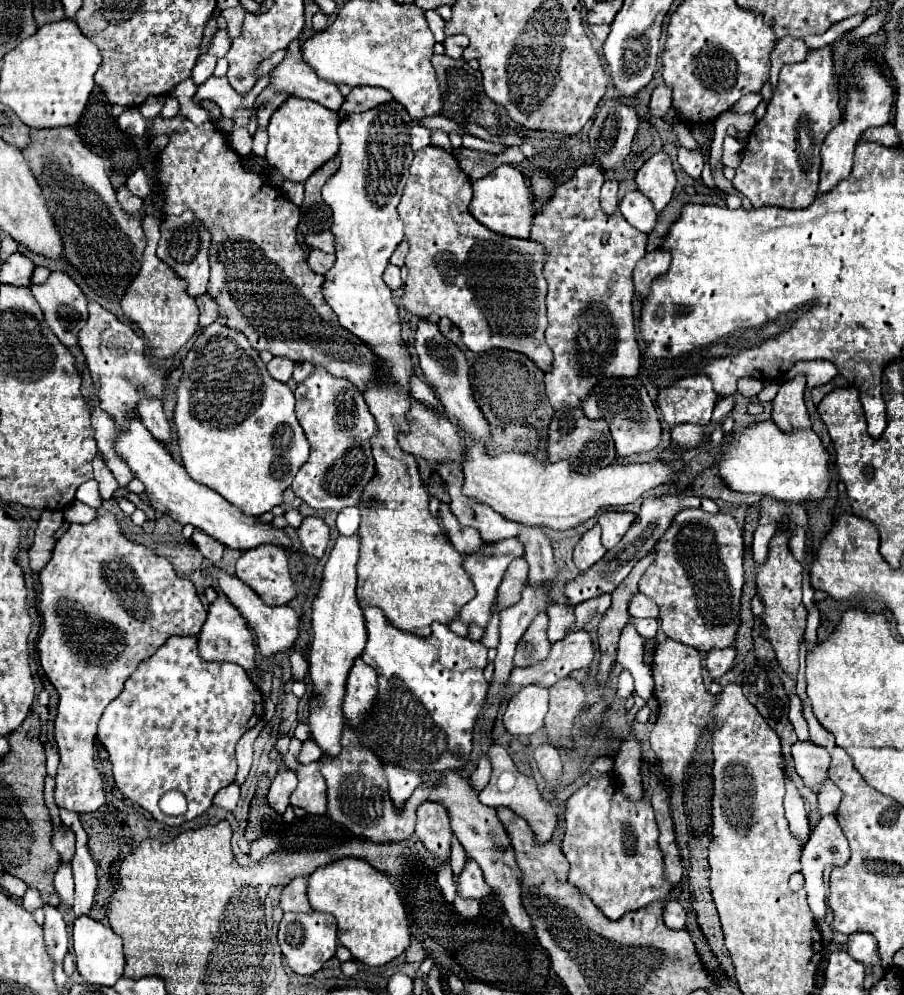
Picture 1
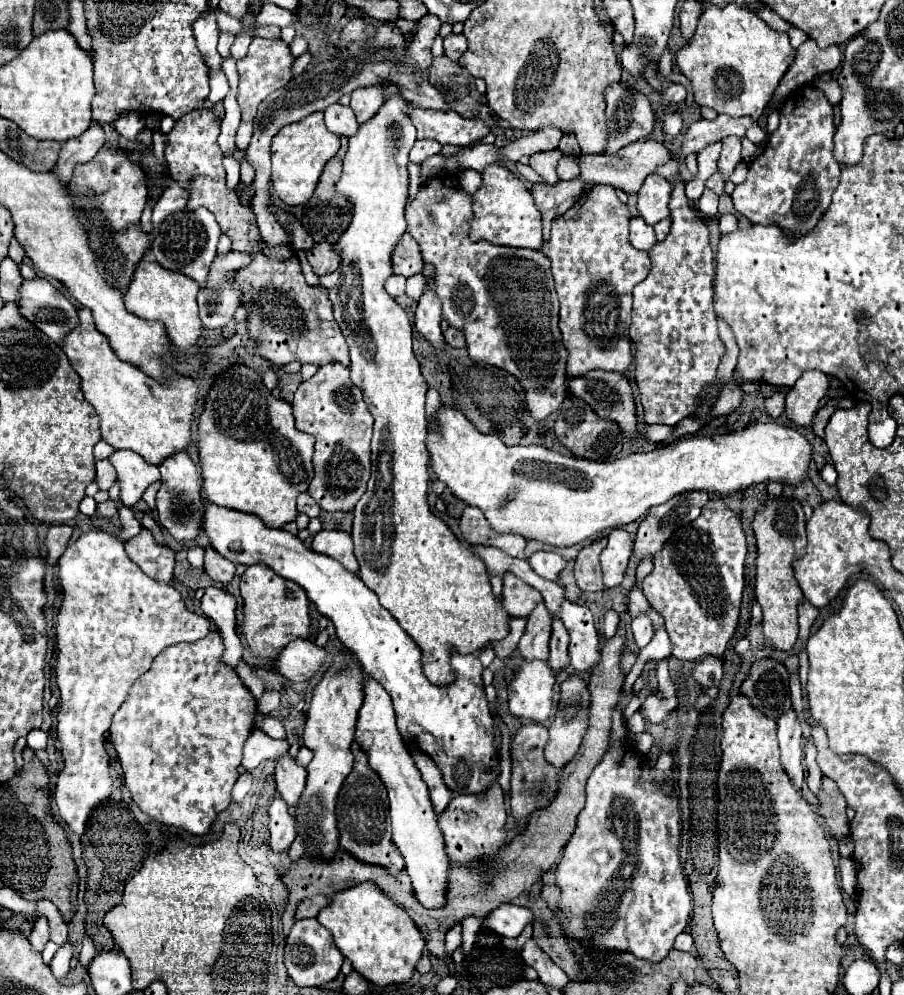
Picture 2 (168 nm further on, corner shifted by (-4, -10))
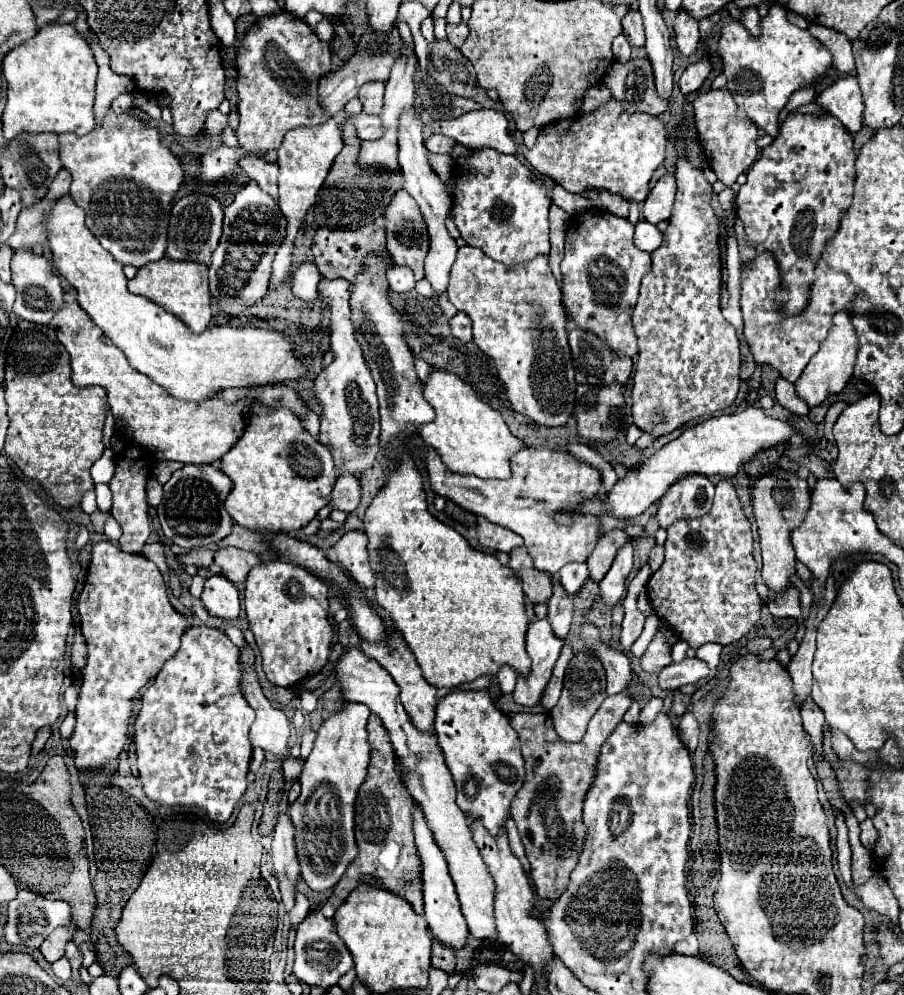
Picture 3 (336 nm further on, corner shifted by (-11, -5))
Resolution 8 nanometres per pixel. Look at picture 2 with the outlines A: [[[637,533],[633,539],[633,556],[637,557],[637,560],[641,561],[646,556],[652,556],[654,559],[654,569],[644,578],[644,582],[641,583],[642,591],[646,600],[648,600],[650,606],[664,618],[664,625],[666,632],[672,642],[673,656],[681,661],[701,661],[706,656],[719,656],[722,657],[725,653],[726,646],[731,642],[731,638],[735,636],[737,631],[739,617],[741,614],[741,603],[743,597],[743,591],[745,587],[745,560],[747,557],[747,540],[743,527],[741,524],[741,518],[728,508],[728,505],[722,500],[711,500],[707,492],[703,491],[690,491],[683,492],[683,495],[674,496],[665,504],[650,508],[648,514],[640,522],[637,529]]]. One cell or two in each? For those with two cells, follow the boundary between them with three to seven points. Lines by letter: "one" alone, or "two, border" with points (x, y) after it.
A: two, border (710, 499), (703, 506), (700, 514), (686, 525), (679, 527), (653, 557)

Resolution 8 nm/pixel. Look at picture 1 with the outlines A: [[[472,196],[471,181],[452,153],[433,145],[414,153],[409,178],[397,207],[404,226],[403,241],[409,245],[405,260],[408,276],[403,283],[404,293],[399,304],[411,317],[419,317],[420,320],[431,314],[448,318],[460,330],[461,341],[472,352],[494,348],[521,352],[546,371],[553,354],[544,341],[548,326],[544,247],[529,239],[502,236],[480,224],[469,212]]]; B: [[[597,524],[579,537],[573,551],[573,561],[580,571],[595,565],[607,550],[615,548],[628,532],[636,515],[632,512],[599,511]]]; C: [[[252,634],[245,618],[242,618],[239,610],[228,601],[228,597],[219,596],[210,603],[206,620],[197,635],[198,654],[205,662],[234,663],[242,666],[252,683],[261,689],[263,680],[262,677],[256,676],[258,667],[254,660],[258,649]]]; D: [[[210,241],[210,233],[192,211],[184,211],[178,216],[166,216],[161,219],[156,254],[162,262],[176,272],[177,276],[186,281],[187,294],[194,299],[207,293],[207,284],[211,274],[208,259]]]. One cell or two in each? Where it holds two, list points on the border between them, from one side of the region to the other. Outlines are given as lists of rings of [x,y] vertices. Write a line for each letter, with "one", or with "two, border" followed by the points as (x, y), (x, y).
A: one
B: two, border (597, 522), (600, 526), (600, 541), (607, 549)
C: one
D: one

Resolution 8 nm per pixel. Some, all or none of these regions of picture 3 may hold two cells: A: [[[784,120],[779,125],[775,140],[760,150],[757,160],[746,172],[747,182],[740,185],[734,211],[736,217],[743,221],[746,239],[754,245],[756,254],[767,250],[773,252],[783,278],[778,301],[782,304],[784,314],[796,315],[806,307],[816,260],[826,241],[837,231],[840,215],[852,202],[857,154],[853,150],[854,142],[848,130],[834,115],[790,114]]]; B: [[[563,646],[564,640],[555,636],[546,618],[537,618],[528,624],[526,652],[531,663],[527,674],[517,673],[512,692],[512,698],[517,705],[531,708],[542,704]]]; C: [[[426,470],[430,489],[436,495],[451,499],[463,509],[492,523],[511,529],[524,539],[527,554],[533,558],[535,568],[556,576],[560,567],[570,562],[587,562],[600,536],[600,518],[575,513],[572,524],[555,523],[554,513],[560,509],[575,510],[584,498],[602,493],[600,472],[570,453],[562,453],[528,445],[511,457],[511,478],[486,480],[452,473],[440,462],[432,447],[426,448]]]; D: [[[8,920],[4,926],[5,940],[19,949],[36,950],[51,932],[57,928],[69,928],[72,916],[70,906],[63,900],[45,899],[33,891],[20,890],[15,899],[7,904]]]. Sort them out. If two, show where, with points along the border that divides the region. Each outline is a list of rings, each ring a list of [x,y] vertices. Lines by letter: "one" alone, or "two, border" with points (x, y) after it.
A: one
B: one
C: one
D: one

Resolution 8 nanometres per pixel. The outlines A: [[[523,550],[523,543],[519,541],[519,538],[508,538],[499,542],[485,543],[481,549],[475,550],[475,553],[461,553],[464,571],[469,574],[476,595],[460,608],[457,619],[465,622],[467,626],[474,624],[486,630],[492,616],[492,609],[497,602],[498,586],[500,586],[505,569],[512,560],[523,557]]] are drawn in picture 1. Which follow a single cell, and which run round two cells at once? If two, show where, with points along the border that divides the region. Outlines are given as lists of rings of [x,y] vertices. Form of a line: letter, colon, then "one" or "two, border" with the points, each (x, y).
A: one

